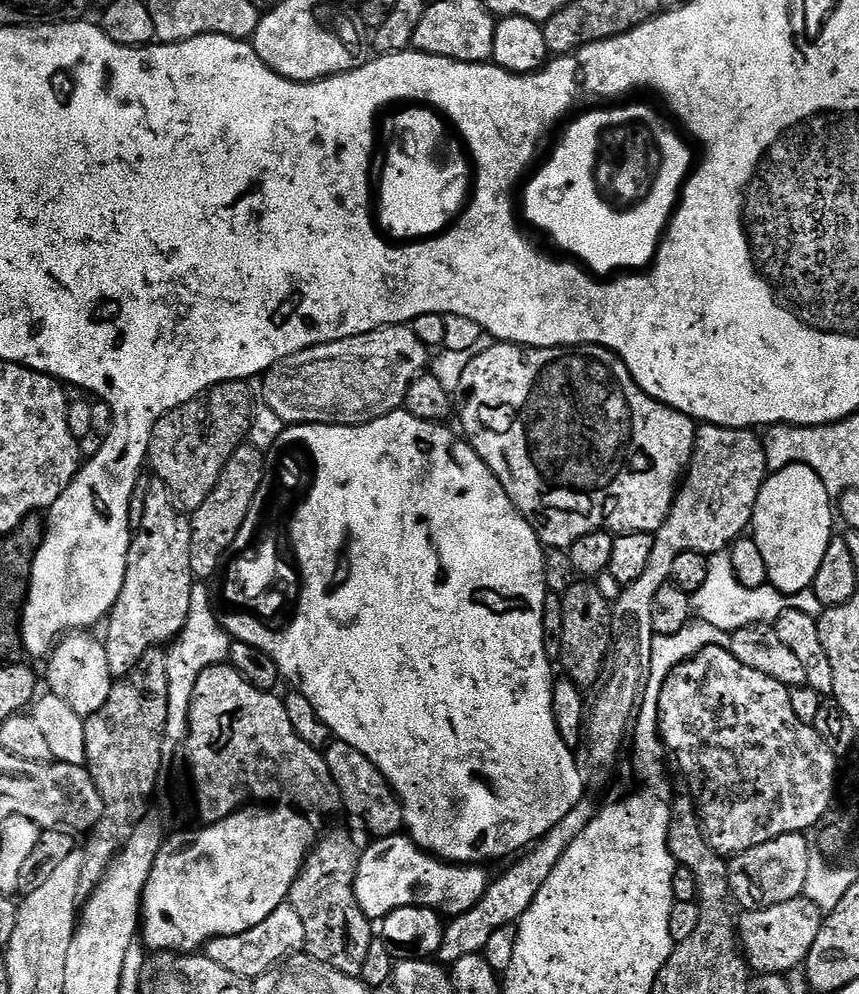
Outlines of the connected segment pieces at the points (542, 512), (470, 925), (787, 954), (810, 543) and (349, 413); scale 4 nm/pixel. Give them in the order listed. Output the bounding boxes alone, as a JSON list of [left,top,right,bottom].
[[458,342,698,549],[438,814,585,966],[738,899,822,976],[750,464,834,596],[263,324,430,425]]

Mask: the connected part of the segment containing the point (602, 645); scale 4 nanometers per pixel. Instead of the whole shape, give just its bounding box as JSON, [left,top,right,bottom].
[558,582,612,690]

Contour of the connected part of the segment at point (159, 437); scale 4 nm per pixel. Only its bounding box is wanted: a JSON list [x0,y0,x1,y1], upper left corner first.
[147,380,254,514]

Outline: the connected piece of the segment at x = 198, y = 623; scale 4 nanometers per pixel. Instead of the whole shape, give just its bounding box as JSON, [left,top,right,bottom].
[166,587,232,694]

